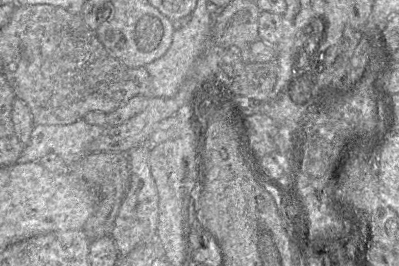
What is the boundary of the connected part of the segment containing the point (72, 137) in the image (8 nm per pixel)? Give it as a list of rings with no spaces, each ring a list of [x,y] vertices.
[[[83,118],[65,125],[34,125],[31,139],[16,163],[36,162],[47,153],[59,155],[71,166],[89,152],[91,143],[106,126],[88,124]]]

